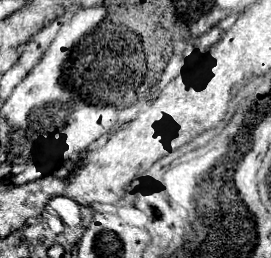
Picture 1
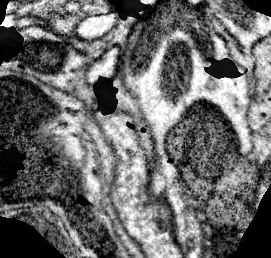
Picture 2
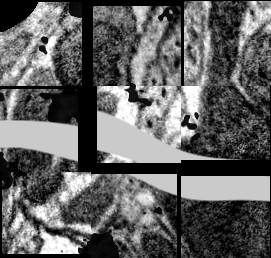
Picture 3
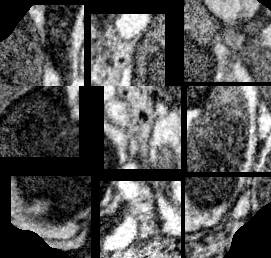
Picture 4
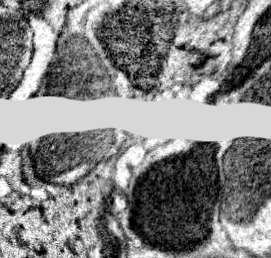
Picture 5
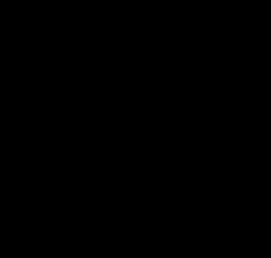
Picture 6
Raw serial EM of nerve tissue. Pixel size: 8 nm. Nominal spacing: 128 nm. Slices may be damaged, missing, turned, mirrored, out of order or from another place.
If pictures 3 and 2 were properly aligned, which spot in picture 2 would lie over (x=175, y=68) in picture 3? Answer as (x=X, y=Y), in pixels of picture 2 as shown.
(x=139, y=192)

